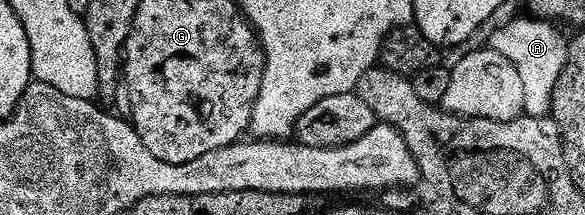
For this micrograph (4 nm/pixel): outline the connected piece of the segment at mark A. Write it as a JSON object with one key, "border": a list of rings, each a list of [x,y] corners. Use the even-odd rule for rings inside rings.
{"border":[[[533,16],[514,18],[506,22],[488,42],[489,49],[500,52],[520,72],[520,81],[524,83],[524,111],[531,118],[545,118],[554,105],[554,89],[566,67],[568,60],[567,35],[557,30],[555,23]]]}

